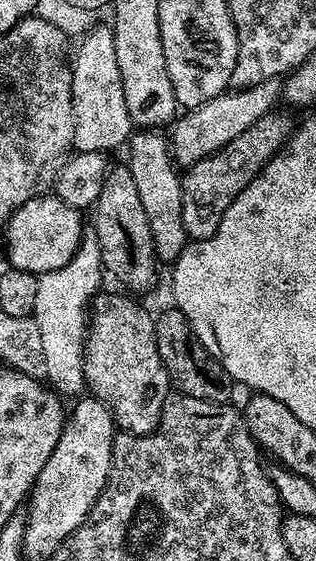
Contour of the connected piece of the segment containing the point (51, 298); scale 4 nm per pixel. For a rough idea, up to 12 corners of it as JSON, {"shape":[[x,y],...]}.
{"shape":[[94,235],[38,276],[46,381],[85,392],[84,338],[105,272]]}

